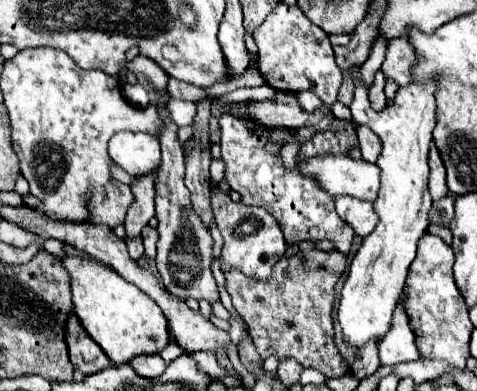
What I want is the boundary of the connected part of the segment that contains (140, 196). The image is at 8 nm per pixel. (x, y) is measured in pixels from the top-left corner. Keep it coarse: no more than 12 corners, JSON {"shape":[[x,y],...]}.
{"shape":[[158,171],[134,177],[128,237],[140,235],[154,217]]}

